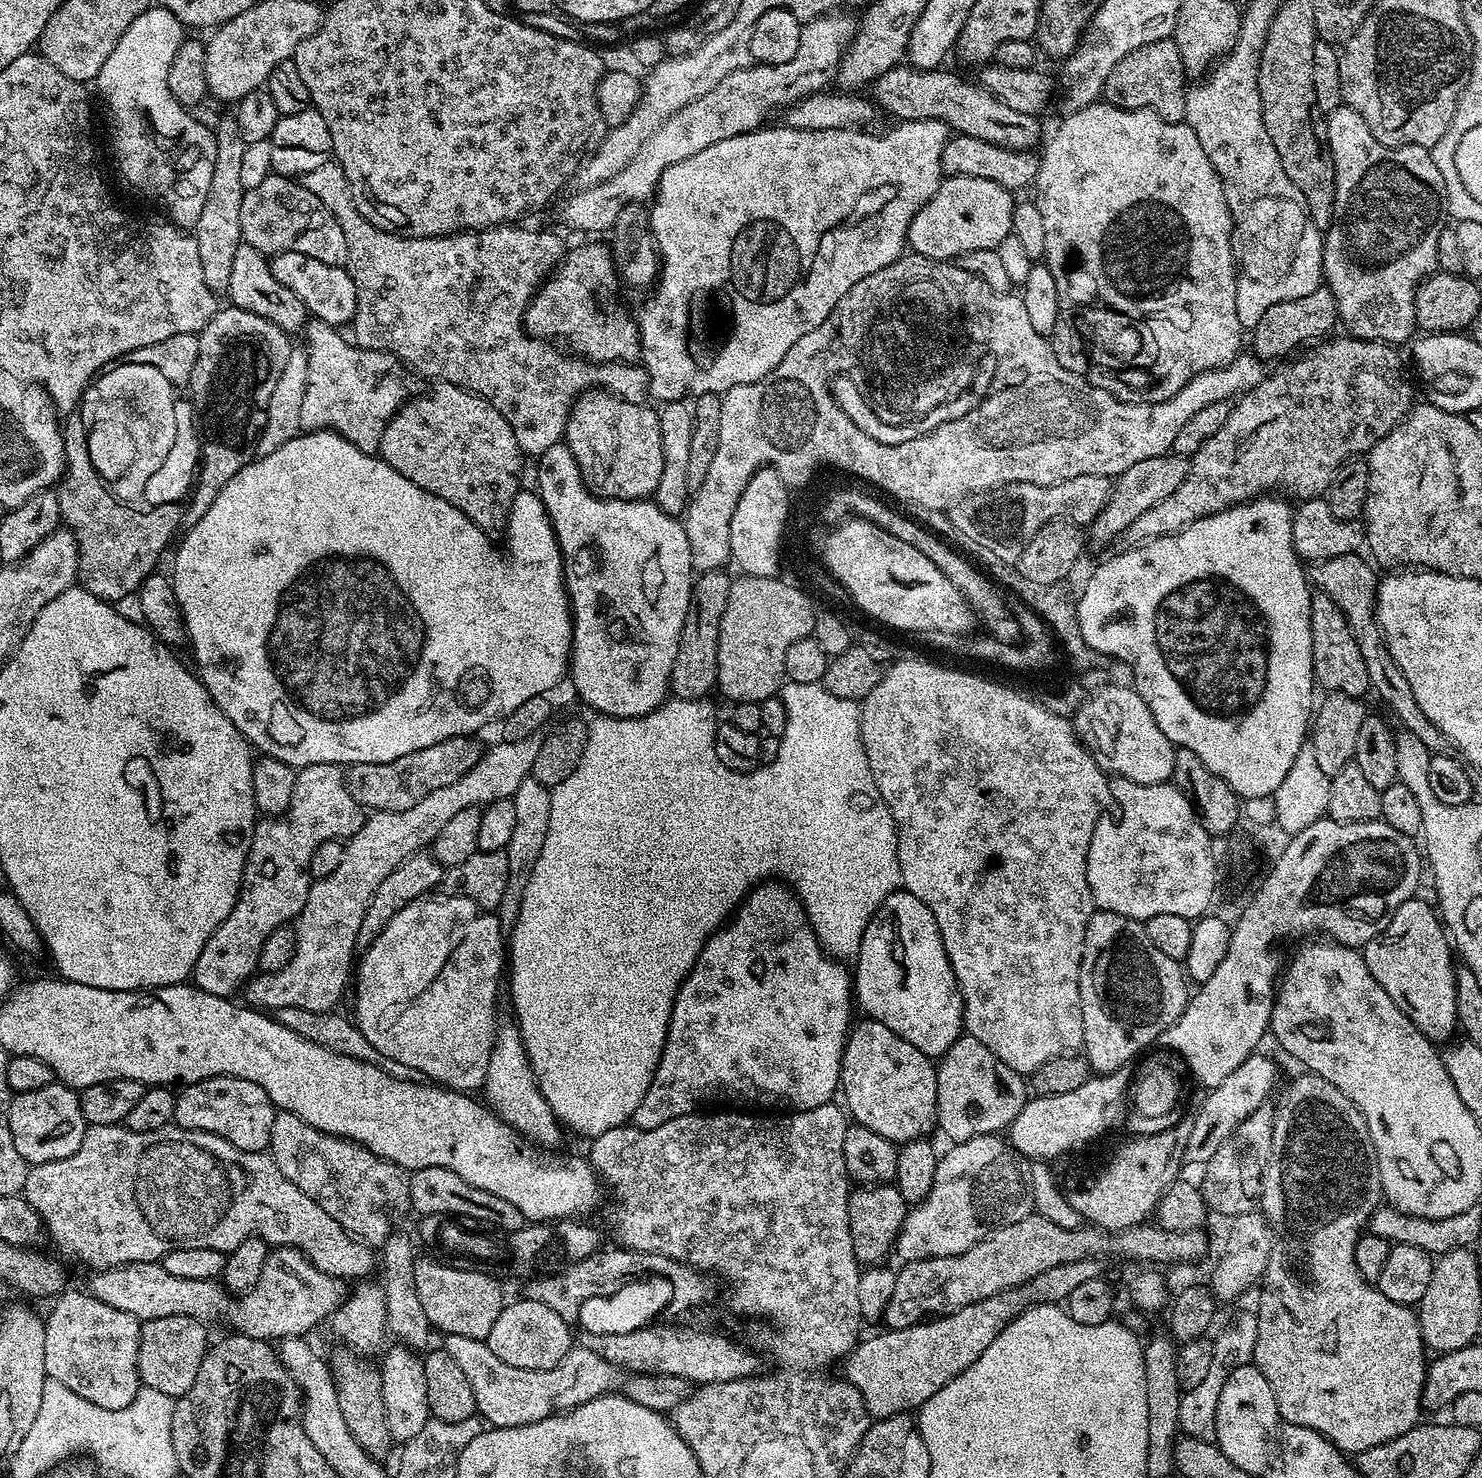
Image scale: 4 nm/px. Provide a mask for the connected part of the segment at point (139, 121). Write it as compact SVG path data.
M150 6L130 26L126 34L118 38L118 46L102 70L98 70L94 87L100 91L100 100L108 111L108 144L112 147L112 160L116 163L116 172L136 192L141 192L148 200L153 200L167 219L177 228L195 229L198 218L202 218L202 206L206 203L206 193L210 191L210 178L214 175L214 158L216 157L216 133L200 120L195 120L193 113L183 108L170 94L166 86L166 74L178 46L186 38L185 25L180 23L170 10L159 6Z

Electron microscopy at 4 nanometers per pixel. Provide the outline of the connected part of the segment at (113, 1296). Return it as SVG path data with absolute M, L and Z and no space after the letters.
M276 1246L269 1251L258 1280L239 1298L229 1295L224 1284L216 1280L177 1278L165 1270L163 1263L160 1262L120 1264L117 1268L101 1268L93 1271L89 1276L92 1276L86 1285L89 1296L93 1296L106 1306L114 1306L114 1310L126 1310L126 1314L134 1314L134 1318L138 1321L185 1316L201 1322L209 1322L208 1320L220 1320L225 1316L236 1327L233 1329L237 1333L269 1342L307 1337L309 1335L307 1332L311 1328L318 1327L323 1320L325 1323L335 1314L346 1295L345 1281L318 1270L318 1266L311 1264L297 1248L287 1246Z

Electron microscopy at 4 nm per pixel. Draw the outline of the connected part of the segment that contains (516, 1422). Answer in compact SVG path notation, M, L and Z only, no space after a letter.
M461 1335L444 1336L442 1347L458 1362L462 1374L466 1374L470 1390L474 1390L476 1411L485 1421L488 1419L487 1423L493 1428L522 1426L577 1408L599 1396L615 1393L626 1379L620 1366L610 1363L589 1346L573 1346L562 1362L550 1366L550 1370L522 1370L510 1366L510 1362L502 1362L502 1358L490 1350L487 1342Z

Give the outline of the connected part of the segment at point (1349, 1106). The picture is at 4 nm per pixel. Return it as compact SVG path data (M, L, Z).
M1303 1074L1288 1088L1284 1101L1274 1112L1272 1122L1272 1145L1268 1151L1268 1161L1264 1167L1264 1178L1260 1182L1260 1194L1258 1197L1259 1211L1263 1212L1264 1219L1268 1221L1276 1237L1274 1250L1268 1259L1268 1265L1264 1270L1262 1285L1259 1289L1259 1305L1255 1310L1258 1324L1257 1341L1254 1342L1254 1354L1252 1363L1270 1382L1270 1390L1274 1390L1274 1398L1278 1402L1280 1417L1287 1424L1306 1426L1318 1434L1322 1434L1334 1447L1339 1448L1345 1454L1357 1454L1370 1450L1371 1447L1382 1446L1399 1435L1405 1434L1416 1426L1421 1419L1422 1397L1424 1394L1424 1373L1426 1371L1426 1345L1420 1329L1420 1317L1409 1305L1390 1302L1386 1294L1382 1294L1375 1283L1364 1280L1354 1262L1354 1250L1360 1237L1365 1235L1368 1228L1368 1220L1382 1204L1380 1191L1380 1171L1378 1170L1378 1158L1376 1148L1370 1138L1370 1130L1354 1102L1338 1090L1338 1086L1330 1086L1326 1078L1318 1074Z

